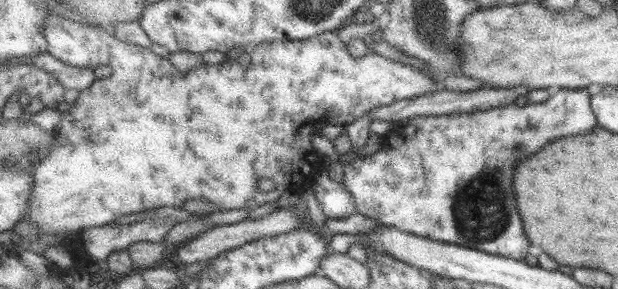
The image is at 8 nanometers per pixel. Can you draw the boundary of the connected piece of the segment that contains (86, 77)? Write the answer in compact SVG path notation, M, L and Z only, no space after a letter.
M49 51L36 55L34 60L30 58L30 64L52 73L66 89L74 88L85 91L100 76L97 70L93 68L66 64L63 60L52 56Z

